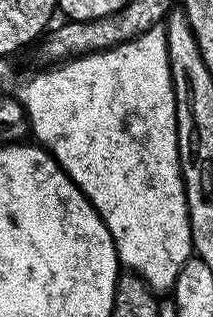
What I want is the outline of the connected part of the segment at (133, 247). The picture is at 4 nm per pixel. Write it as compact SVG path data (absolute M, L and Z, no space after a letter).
M155 24L146 34L126 42L122 46L114 46L105 52L91 52L89 56L74 56L55 66L48 66L45 72L36 72L20 88L18 99L24 112L28 115L28 126L31 135L43 147L51 152L59 162L64 173L82 190L85 198L94 206L94 210L106 222L106 232L110 234L114 255L129 272L135 272L157 294L171 293L178 282L178 274L193 259L194 251L191 238L191 220L188 217L187 194L184 179L180 173L180 155L178 154L178 130L176 129L176 107L174 106L174 86L170 78L170 58L166 54L166 30L163 24Z

